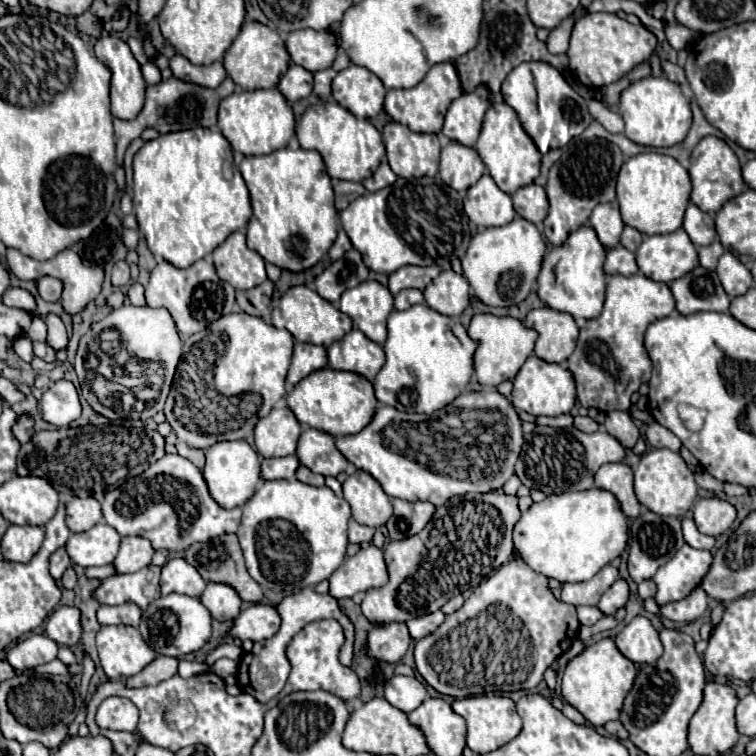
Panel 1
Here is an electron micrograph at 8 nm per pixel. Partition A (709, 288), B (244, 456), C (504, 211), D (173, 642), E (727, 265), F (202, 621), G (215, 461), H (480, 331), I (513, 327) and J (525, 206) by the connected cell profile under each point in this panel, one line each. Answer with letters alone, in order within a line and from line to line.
A
B G
C
D F
E
H I
J

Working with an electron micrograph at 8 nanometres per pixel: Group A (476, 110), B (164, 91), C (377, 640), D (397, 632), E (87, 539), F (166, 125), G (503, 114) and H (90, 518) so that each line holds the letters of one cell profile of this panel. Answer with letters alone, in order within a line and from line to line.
A
B F
C D
E
G
H

